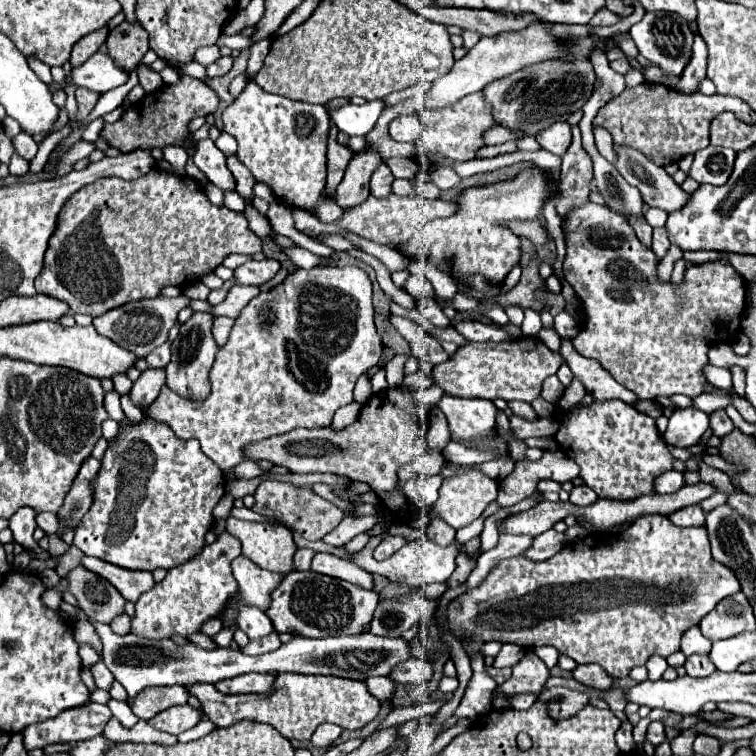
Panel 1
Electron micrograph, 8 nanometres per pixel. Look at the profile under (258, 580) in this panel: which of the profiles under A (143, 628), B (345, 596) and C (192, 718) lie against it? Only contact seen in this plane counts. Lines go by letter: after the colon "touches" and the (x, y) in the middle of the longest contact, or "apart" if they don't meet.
A: touches (232, 572)
B: touches (274, 590)
C: apart

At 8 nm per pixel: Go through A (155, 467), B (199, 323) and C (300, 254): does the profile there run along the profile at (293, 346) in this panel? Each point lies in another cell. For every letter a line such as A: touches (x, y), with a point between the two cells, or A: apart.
A: touches (186, 439)
B: touches (209, 383)
C: touches (309, 268)

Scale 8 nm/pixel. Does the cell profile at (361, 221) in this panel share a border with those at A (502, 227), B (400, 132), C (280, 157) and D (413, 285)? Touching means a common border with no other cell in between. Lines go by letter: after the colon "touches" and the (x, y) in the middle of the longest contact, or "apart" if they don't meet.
A: touches (426, 223)
B: apart
C: touches (317, 217)
D: apart

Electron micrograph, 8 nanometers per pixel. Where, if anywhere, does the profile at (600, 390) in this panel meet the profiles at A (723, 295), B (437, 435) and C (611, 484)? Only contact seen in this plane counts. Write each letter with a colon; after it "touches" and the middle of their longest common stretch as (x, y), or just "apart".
A: touches (604, 369)
B: apart
C: touches (616, 399)

